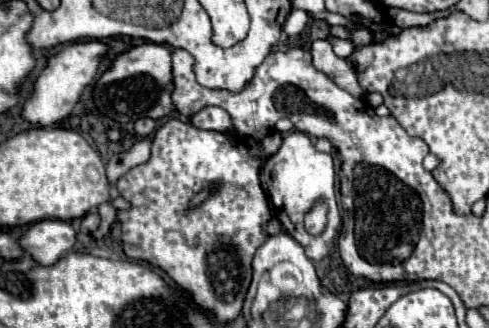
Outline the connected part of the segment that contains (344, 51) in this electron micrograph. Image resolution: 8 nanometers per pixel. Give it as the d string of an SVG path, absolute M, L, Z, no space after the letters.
M329 35L327 37L327 41L333 45L333 51L341 57L341 59L347 59L351 53L353 53L353 43L349 41L349 39L337 39L337 37L333 37L333 35Z

